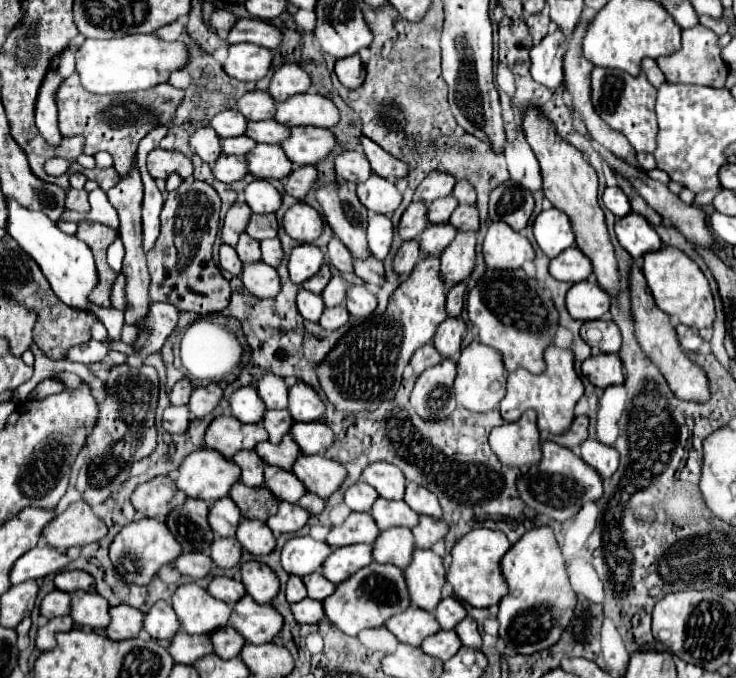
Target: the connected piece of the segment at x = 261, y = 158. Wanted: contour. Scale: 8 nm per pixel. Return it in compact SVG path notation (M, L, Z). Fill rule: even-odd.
M257 144L253 152L247 154L249 158L249 172L257 178L287 178L291 174L293 164L285 158L283 148L277 144Z

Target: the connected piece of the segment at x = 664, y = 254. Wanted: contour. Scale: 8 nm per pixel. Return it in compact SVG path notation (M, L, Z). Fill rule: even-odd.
M663 246L657 252L643 256L643 274L647 280L647 286L655 298L655 304L679 320L681 324L689 328L709 328L715 320L715 302L713 292L709 286L709 280L705 278L703 270L681 250L673 246Z

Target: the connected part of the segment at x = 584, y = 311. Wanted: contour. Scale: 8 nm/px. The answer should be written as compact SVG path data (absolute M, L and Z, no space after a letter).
M591 280L577 282L567 292L567 310L577 320L597 320L609 312L609 294Z

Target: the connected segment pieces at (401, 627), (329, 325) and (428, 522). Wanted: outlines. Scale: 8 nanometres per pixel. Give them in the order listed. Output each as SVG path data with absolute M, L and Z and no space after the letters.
M409 606L405 612L391 616L385 626L397 636L399 642L409 646L421 646L427 636L441 630L437 618L427 610L419 610L417 606Z
M335 306L335 308L325 308L319 324L325 330L339 330L341 326L345 326L349 322L349 312L345 306Z
M421 516L419 526L413 528L413 536L415 536L415 546L421 550L431 548L435 542L443 540L447 534L447 522L431 518L431 516Z

